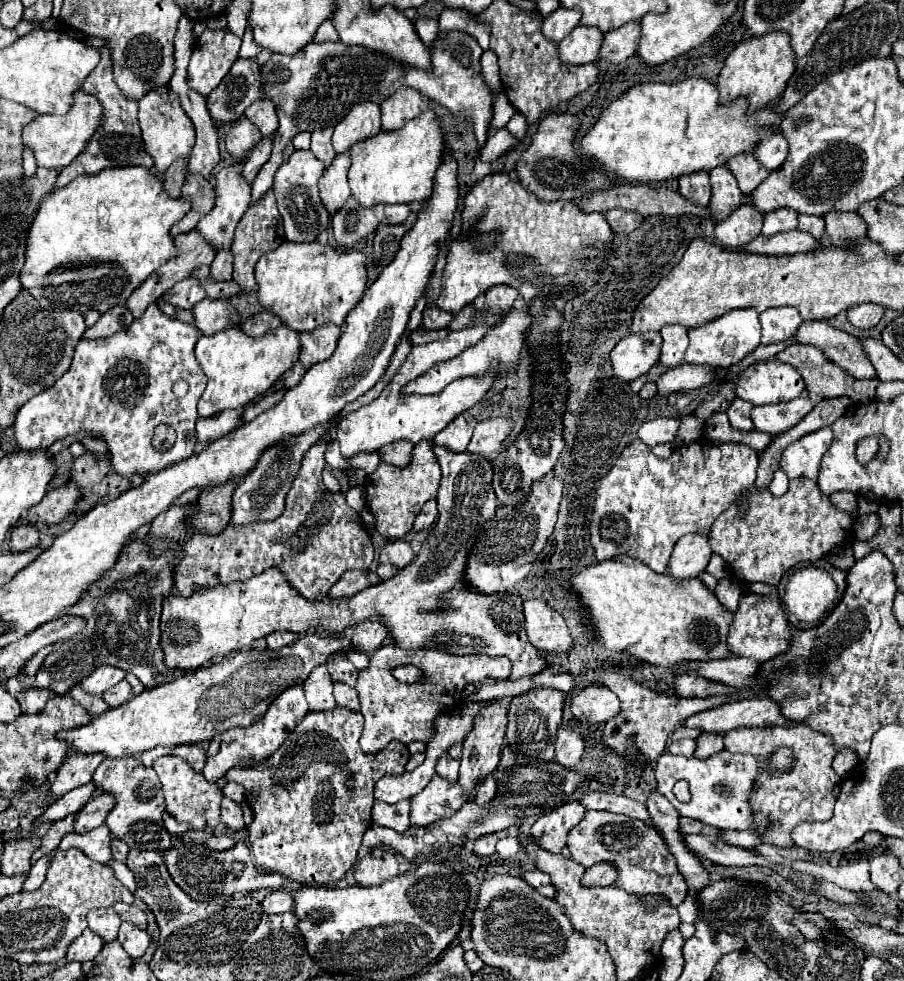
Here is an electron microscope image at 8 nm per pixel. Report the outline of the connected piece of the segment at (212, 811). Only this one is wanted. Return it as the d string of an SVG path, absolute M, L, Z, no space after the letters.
M161 756L153 762L153 770L157 772L161 784L163 784L163 794L165 794L165 804L167 812L175 816L177 822L187 822L191 824L193 830L203 830L203 832L213 832L215 824L219 824L219 802L221 802L221 790L217 784L209 784L201 772L191 770L187 762L175 756Z

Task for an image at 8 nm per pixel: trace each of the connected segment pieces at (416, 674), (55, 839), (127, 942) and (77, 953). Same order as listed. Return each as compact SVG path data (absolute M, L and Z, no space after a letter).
M399 666L393 674L399 682L419 682L423 678L423 672L415 666Z
M67 816L67 818L63 818L63 820L53 822L51 828L47 830L47 834L41 838L41 846L39 846L39 850L33 854L31 864L35 864L35 860L39 860L41 856L51 854L51 852L57 848L57 844L63 840L63 836L69 834L69 832L73 832L73 822L75 822L75 816Z
M121 922L117 940L131 958L141 958L149 946L149 934L131 922Z
M87 928L81 936L75 938L75 942L71 942L67 950L67 960L77 960L77 962L93 960L101 948L103 948L103 940L93 930Z

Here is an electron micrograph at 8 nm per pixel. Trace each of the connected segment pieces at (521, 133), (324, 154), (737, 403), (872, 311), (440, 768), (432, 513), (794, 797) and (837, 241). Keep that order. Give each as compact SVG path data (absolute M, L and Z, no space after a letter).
M517 112L517 114L509 120L507 130L509 130L513 136L517 136L519 140L521 140L521 138L525 138L525 134L527 134L527 120L523 118L523 114L519 114L519 112Z
M325 126L325 128L319 128L313 132L311 136L311 152L325 164L329 166L333 162L333 158L337 156L333 144L331 144L331 134L333 134L333 128L331 126Z
M733 398L731 406L727 408L727 416L729 416L731 426L737 428L737 430L751 430L751 428L753 428L753 422L751 422L751 418L749 418L751 408L753 408L751 402Z
M857 304L847 312L847 320L853 326L861 328L861 330L871 330L871 328L875 328L879 324L879 320L881 320L881 316L885 312L881 308L883 306L879 306L879 304Z
M443 754L443 758L439 758L435 770L437 770L437 774L441 774L447 780L455 782L457 780L457 772L459 772L459 760L453 760L449 754Z
M429 500L423 510L419 512L419 516L415 518L415 526L413 530L415 532L421 532L421 530L429 530L437 520L437 502L435 500Z
M807 724L797 726L765 726L765 728L735 728L725 734L725 750L753 754L753 756L769 756L779 746L789 746L795 756L795 770L777 772L773 776L761 776L759 786L755 786L751 796L751 806L757 810L753 832L765 834L765 842L775 844L779 848L791 848L791 830L801 820L829 820L833 816L833 806L841 790L843 778L835 774L831 762L837 754L835 742L827 738L827 734L819 734L811 730Z
M827 212L823 216L827 224L827 238L831 244L841 246L841 242L857 242L857 238L867 236L867 226L857 212Z

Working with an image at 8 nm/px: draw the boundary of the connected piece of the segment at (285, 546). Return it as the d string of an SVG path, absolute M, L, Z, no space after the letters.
M313 444L309 452L303 456L301 468L293 480L291 490L285 498L285 510L279 518L271 522L251 524L251 526L227 526L221 534L209 536L205 532L193 532L185 540L173 540L173 538L155 538L151 544L151 554L161 556L167 552L177 554L177 564L173 568L173 588L181 596L191 596L199 588L211 588L217 584L231 584L239 580L247 580L255 574L261 574L267 568L279 568L291 582L291 586L303 594L307 600L323 600L329 594L329 588L343 576L343 572L359 568L369 570L375 548L371 542L371 536L367 534L367 528L361 520L361 516L347 504L345 496L341 492L331 494L323 482L321 482L321 470L325 468L325 446Z

